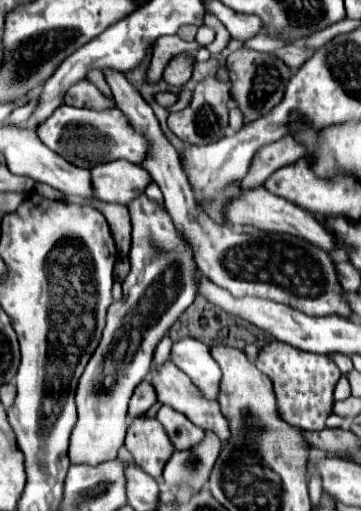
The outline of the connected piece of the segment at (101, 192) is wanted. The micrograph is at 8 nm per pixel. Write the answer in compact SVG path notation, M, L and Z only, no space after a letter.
M115 160L111 164L97 164L91 168L91 184L95 198L103 202L127 204L139 196L151 176L137 164L127 160Z

